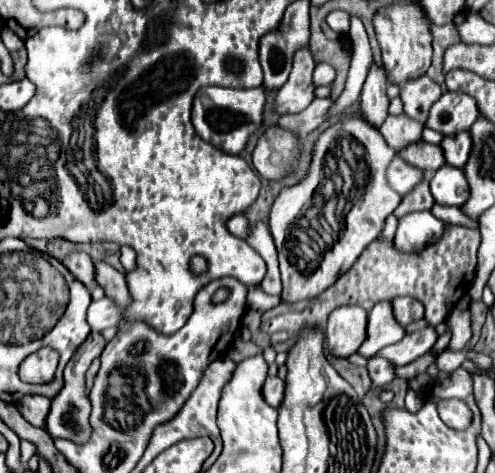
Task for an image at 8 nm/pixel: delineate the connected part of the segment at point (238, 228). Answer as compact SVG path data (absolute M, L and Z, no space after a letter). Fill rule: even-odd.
M236 214L236 216L228 218L226 228L228 228L230 234L234 234L234 236L238 236L238 238L244 238L244 236L246 236L244 232L248 230L248 220L246 220L242 214Z

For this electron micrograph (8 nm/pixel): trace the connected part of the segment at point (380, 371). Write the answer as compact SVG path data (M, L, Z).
M374 356L374 358L368 360L368 372L370 372L374 388L386 386L394 378L394 364L388 364L388 360Z

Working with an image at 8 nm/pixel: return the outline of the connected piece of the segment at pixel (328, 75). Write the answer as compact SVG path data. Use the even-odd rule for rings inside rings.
M318 62L314 72L312 72L312 82L314 86L326 86L326 84L331 84L336 77L336 71L332 70L332 66L324 64L324 62Z

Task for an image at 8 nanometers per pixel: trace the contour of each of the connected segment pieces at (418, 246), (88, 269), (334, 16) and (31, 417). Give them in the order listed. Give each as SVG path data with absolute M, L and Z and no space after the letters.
M410 212L400 218L394 240L402 252L416 252L438 240L440 234L442 220L434 218L430 212Z
M72 252L62 260L62 264L86 286L92 286L94 282L94 268L92 268L92 258L86 252Z
M332 10L326 16L326 24L334 32L338 32L338 34L346 34L348 32L348 26L350 26L350 14L348 12L342 12L342 10Z
M24 396L24 400L18 404L18 410L32 426L44 428L46 416L50 412L50 400L42 396Z

